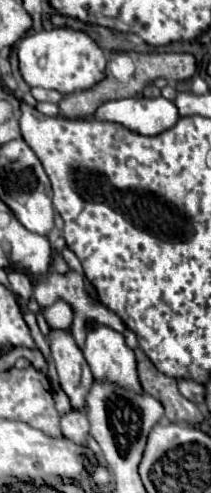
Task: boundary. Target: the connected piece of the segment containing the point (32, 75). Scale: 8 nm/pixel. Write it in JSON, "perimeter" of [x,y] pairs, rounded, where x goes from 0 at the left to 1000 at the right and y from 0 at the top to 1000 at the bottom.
{"perimeter":[[[242,57],[175,69],[137,69],[90,85],[90,146],[137,174],[270,183],[289,191],[346,191],[422,183],[498,162],[507,110],[403,65],[346,57]]]}

